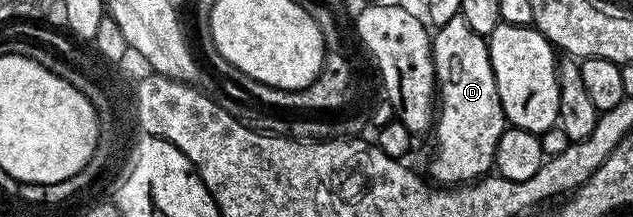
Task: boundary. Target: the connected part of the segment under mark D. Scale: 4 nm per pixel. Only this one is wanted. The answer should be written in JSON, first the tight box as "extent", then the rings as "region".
{"extent":[428,16,507,186],"region":[[[461,16],[451,18],[451,22],[436,29],[431,39],[437,99],[435,123],[431,129],[433,161],[429,164],[428,175],[438,185],[461,186],[490,175],[495,165],[495,150],[507,121],[499,102],[499,90],[495,86],[488,39],[475,34]]]}

